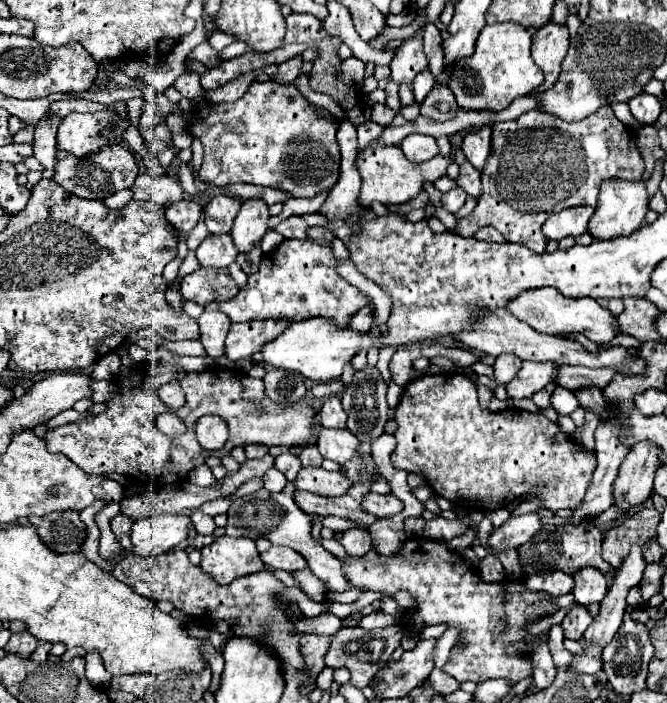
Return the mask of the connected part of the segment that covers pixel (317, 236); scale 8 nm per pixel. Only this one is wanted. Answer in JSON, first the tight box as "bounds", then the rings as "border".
{"bounds":[308,226,336,242],"border":[[[310,226],[310,228],[308,228],[308,236],[310,236],[312,240],[324,240],[324,242],[336,240],[334,232],[330,232],[328,228],[322,228],[322,226]]]}

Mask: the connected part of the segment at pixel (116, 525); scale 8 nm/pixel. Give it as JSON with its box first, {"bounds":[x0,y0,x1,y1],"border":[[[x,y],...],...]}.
{"bounds":[110,514,134,552],"border":[[[118,514],[110,522],[112,532],[116,534],[118,542],[124,546],[126,552],[132,552],[132,542],[130,542],[130,528],[132,528],[132,524],[134,524],[134,520],[130,516],[126,516],[126,514]]]}

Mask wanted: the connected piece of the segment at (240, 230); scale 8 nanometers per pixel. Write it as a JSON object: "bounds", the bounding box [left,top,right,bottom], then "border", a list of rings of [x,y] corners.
{"bounds":[232,198,268,252],"border":[[[246,198],[232,226],[232,238],[238,252],[248,252],[254,242],[262,240],[266,234],[268,220],[268,204],[260,198]]]}

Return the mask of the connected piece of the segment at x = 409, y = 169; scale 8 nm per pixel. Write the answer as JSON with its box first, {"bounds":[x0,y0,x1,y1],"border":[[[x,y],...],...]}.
{"bounds":[356,132,466,208],"border":[[[458,132],[454,136],[450,136],[452,142],[452,152],[450,156],[434,156],[428,162],[422,164],[414,164],[408,162],[406,156],[402,154],[402,150],[398,146],[384,146],[384,144],[376,144],[370,142],[356,158],[356,168],[362,176],[362,188],[360,188],[360,196],[358,196],[358,204],[362,208],[370,208],[372,202],[382,202],[382,204],[402,204],[404,200],[412,200],[414,196],[418,196],[418,192],[424,190],[426,182],[436,182],[438,178],[446,176],[446,168],[454,162],[454,152],[460,150],[462,146],[462,138],[466,132]]]}

